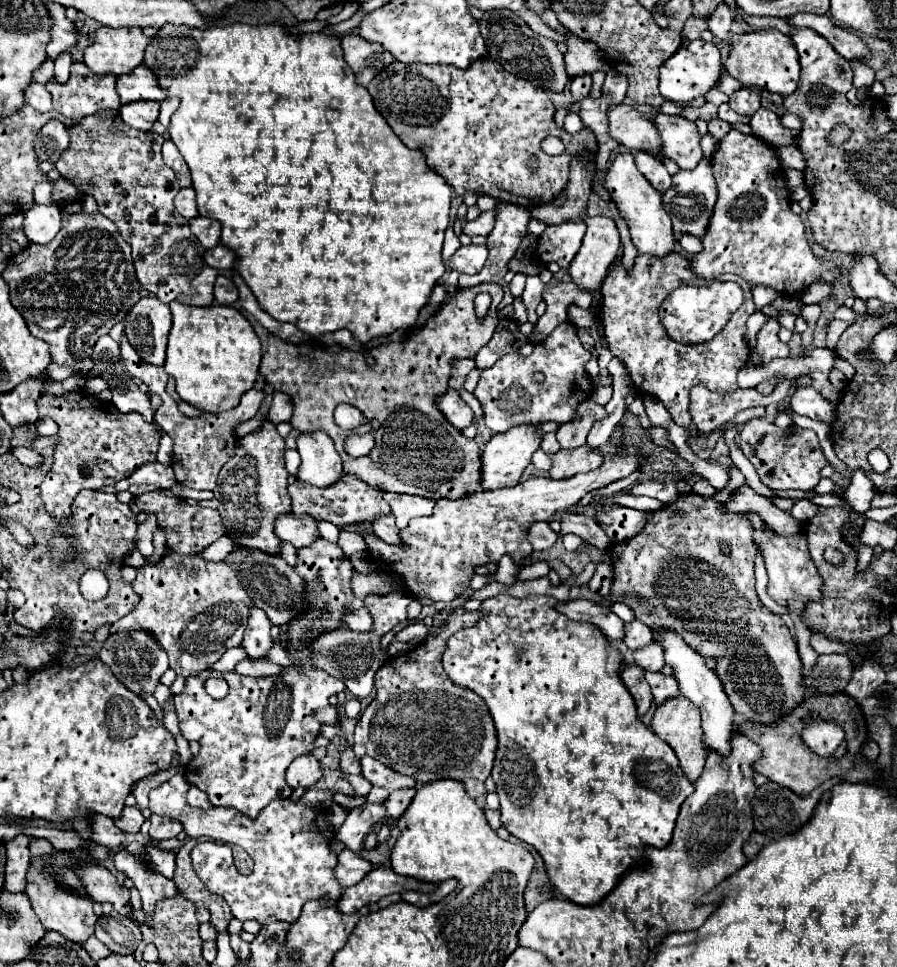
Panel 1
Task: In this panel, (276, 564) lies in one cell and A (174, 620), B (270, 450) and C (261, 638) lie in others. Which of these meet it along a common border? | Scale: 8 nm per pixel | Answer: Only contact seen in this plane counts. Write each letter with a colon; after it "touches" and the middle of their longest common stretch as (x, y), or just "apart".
A: touches (241, 582)
B: touches (258, 550)
C: touches (264, 613)

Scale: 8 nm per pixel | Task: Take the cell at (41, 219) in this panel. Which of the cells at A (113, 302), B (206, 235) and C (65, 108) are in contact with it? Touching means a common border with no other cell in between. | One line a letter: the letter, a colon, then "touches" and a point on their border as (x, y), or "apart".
A: touches (56, 233)
B: apart
C: apart

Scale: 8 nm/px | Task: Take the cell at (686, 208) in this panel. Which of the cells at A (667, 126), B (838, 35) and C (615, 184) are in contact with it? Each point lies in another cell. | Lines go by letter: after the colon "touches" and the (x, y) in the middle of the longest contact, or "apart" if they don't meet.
A: touches (694, 167)
B: apart
C: touches (668, 214)

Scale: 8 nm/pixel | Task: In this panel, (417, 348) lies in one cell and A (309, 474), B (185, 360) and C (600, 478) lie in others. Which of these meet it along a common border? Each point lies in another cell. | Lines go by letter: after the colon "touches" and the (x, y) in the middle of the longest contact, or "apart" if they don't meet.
A: touches (333, 444)
B: touches (259, 365)
C: touches (460, 498)

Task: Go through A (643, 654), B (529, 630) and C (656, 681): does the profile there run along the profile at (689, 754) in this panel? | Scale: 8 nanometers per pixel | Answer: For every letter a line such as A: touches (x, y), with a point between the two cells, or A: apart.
A: apart
B: touches (674, 754)
C: touches (668, 698)

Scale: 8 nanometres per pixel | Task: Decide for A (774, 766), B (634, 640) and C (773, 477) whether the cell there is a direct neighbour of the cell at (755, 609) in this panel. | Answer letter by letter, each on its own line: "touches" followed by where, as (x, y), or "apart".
A: touches (778, 719)
B: touches (644, 623)
C: apart

